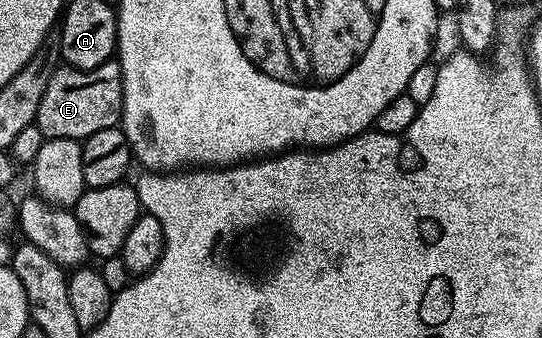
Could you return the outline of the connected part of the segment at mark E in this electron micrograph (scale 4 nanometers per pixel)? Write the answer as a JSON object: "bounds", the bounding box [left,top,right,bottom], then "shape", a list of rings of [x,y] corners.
{"bounds":[35,61,123,141],"shape":[[[110,61],[90,71],[80,71],[68,65],[58,67],[57,72],[39,101],[39,113],[35,126],[46,139],[76,139],[84,141],[99,133],[99,129],[111,129],[121,122],[123,109],[123,85],[121,64]]]}

